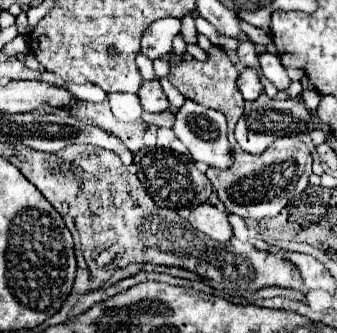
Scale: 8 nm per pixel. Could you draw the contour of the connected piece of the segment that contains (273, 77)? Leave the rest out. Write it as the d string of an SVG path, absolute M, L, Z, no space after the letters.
M262 53L260 55L260 69L262 69L264 77L276 85L276 89L282 91L282 89L290 87L290 79L288 79L288 75L286 75L286 71L276 55Z

